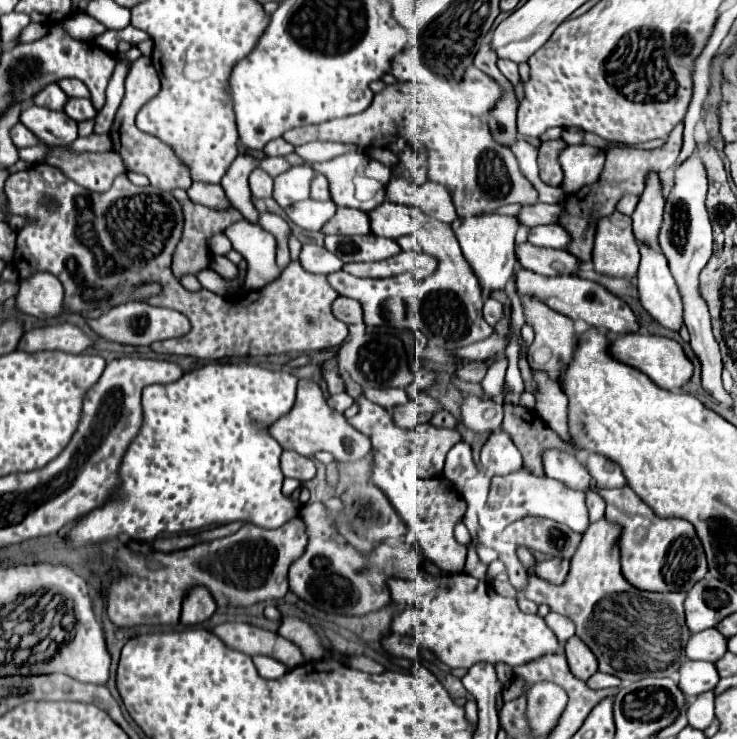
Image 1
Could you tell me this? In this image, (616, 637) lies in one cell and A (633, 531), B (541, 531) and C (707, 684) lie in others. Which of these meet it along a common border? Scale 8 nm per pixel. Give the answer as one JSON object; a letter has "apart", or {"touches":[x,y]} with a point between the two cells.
{"A":{"touches":[621,570]},"B":{"touches":[577,546]},"C":{"touches":[678,668]}}

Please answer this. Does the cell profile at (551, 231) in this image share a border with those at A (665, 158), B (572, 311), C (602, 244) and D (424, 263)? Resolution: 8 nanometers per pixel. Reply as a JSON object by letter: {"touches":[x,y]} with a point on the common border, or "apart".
{"A":{"touches":[565,231]},"B":"apart","C":"apart","D":"apart"}

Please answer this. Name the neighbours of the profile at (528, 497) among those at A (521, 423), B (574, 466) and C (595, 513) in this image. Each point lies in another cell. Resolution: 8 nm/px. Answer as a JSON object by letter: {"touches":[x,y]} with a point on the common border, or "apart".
{"A":{"touches":[532,471]},"B":{"touches":[564,483]},"C":{"touches":[586,507]}}

